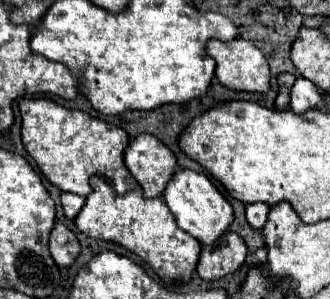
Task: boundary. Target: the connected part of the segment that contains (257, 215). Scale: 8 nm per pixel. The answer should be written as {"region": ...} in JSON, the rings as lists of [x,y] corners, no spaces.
{"region":[[[268,203],[246,205],[246,219],[248,219],[250,227],[262,229],[264,223],[266,223],[266,219],[268,219],[268,211],[270,211],[270,205]]]}

